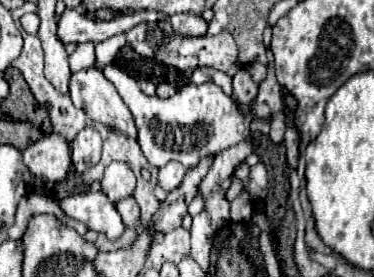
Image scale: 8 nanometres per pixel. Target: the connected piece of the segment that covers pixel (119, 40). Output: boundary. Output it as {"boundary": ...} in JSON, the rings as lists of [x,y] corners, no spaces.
{"boundary":[[[119,34],[119,36],[113,36],[113,38],[105,40],[105,42],[95,44],[95,56],[97,56],[95,68],[101,70],[101,68],[105,68],[107,64],[111,64],[113,58],[115,58],[115,54],[119,52],[119,48],[123,48],[125,44],[127,44],[125,34]]]}

